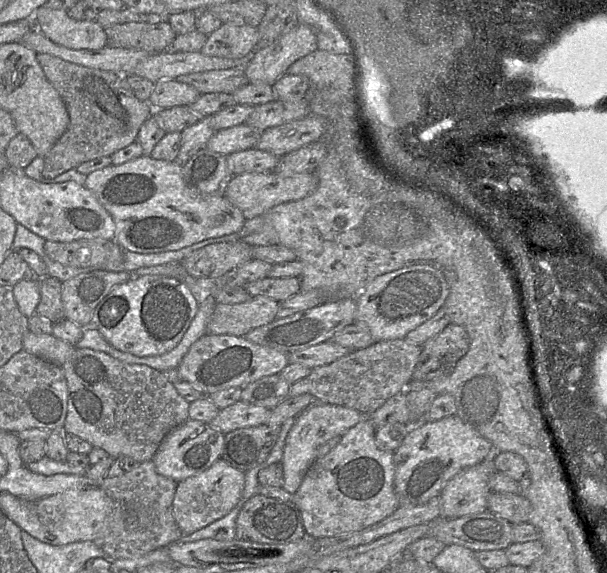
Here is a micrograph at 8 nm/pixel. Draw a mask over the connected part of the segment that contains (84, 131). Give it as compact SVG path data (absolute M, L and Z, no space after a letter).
M36 55L46 78L57 90L69 114L69 125L53 147L42 157L43 176L54 178L80 164L104 156L137 141L138 132L152 115L149 102L139 100L125 83L125 76L65 61L59 57Z

